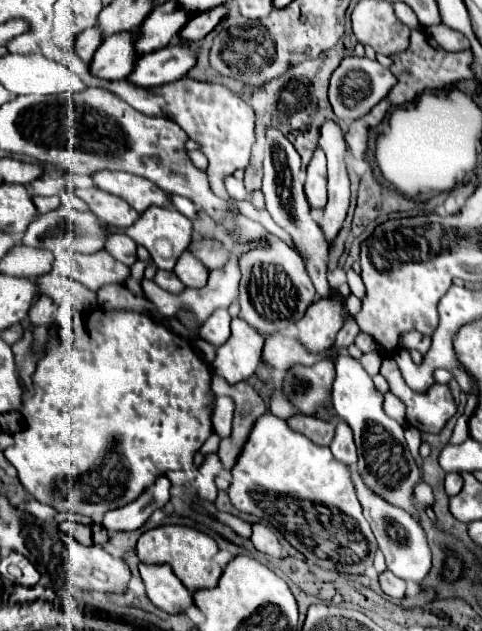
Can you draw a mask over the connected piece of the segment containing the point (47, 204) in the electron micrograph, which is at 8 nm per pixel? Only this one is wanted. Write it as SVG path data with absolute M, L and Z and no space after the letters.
M37 195L35 199L37 199L37 201L35 201L35 205L37 205L37 211L39 211L39 213L53 211L53 209L57 209L57 207L61 205L59 197L41 197L41 195Z

